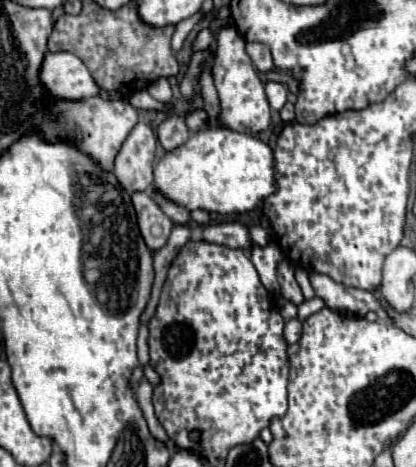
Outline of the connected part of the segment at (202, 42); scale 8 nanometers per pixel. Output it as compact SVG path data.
M202 29L198 35L196 35L196 39L192 41L192 51L200 51L200 49L206 49L206 47L210 47L212 43L214 43L214 35L212 35L212 31L208 31L208 29Z

